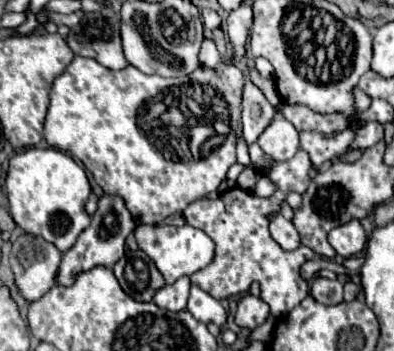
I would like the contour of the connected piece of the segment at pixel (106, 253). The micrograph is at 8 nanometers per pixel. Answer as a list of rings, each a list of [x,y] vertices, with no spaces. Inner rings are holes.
[[[103,193],[99,197],[99,205],[95,215],[91,217],[91,225],[79,235],[77,243],[63,255],[57,279],[61,285],[71,285],[77,277],[77,273],[81,271],[89,271],[95,265],[105,265],[105,267],[113,267],[113,263],[117,263],[125,253],[125,239],[127,235],[135,229],[135,217],[129,213],[129,209],[125,207],[125,201],[121,201],[121,197],[117,195],[107,195]]]

